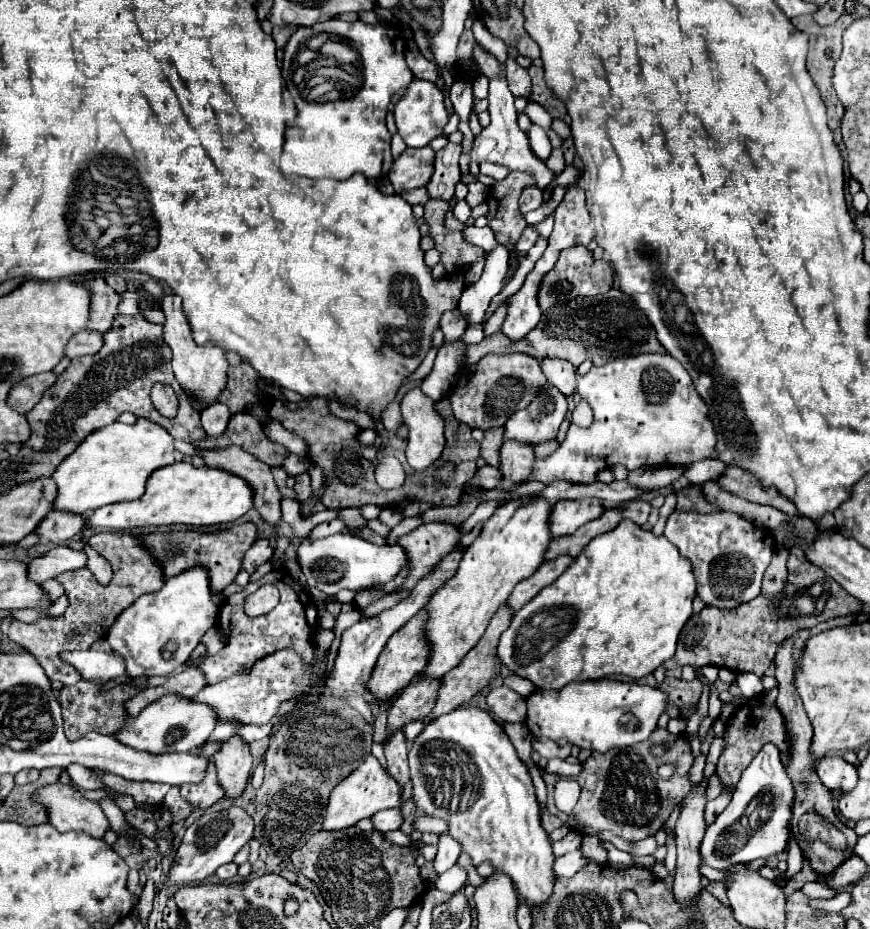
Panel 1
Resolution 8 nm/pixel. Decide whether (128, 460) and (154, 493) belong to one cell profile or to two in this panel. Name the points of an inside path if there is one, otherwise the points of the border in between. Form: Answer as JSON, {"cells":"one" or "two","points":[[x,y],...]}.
{"cells":"two","points":[[112,504],[141,499],[141,496],[144,496],[145,493],[146,483],[148,483],[152,473],[159,468],[168,467],[168,465],[176,463]]}

